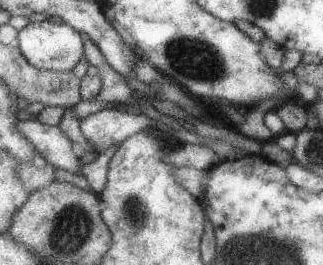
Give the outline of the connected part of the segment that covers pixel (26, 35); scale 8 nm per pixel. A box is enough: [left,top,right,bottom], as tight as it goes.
[18,20,86,72]

